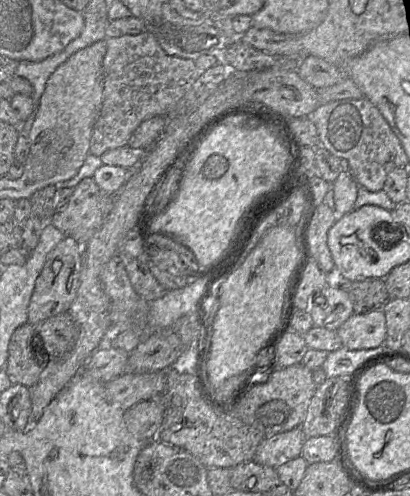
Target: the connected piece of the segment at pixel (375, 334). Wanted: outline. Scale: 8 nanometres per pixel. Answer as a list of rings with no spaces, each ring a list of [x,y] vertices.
[[[383,310],[353,313],[336,332],[342,346],[350,350],[383,346],[387,336],[386,317]]]

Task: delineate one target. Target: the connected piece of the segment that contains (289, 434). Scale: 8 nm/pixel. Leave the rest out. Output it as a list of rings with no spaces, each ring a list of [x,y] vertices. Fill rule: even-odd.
[[[301,427],[264,438],[253,456],[255,462],[276,468],[300,456],[306,437]]]

